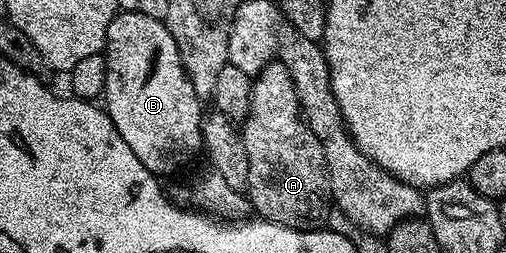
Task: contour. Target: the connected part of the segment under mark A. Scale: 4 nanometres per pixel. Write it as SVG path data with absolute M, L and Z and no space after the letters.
M273 62L265 65L252 81L252 93L248 114L242 121L242 135L246 146L246 162L250 162L246 200L256 207L255 215L265 220L289 226L303 225L303 220L312 220L326 203L328 174L323 144L311 132L300 110L298 94L285 65Z

